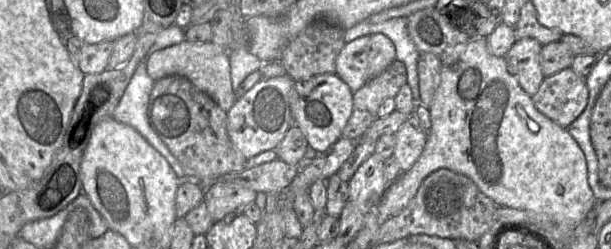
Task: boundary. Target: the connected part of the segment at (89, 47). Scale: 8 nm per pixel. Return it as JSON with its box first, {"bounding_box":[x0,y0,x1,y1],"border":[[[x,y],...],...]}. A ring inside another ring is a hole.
{"bounding_box":[63,35,116,74],"border":[[[74,35],[63,39],[73,60],[84,74],[98,74],[108,68],[116,40],[87,44]]]}

